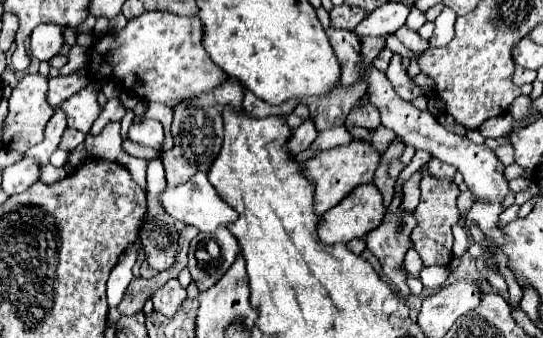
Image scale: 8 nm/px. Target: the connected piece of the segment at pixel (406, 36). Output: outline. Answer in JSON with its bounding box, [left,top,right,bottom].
[395,25,429,60]

